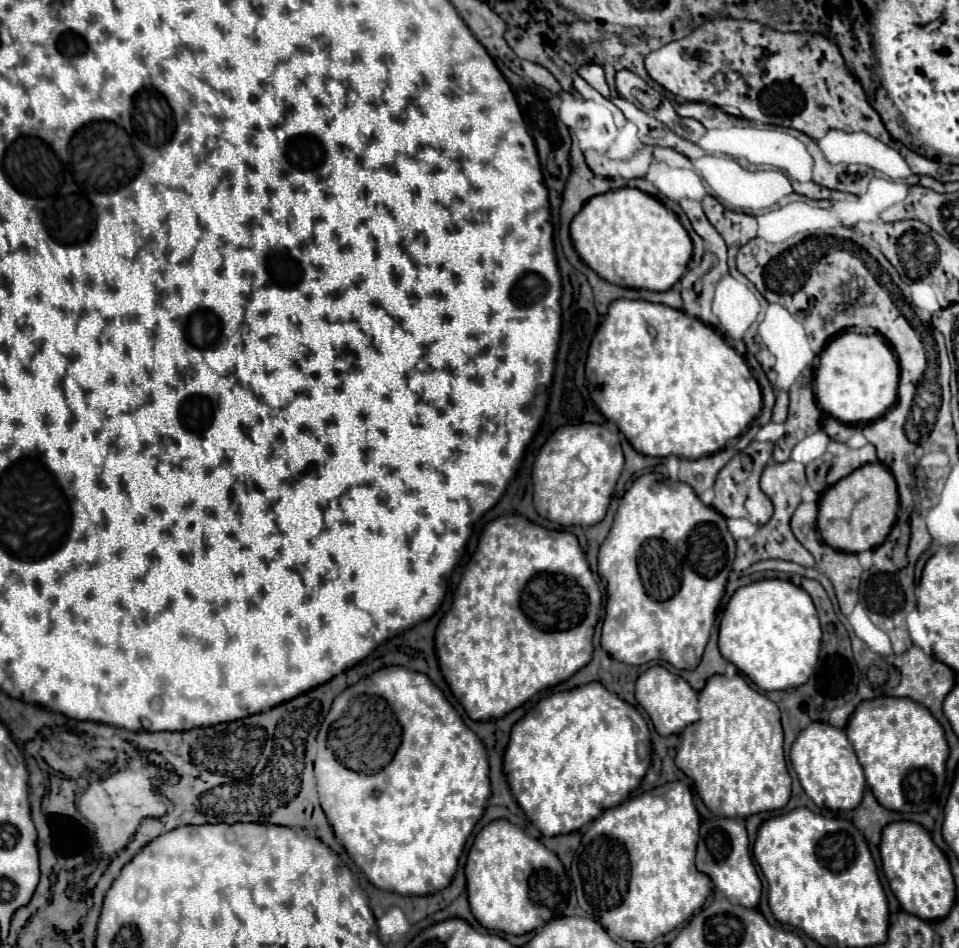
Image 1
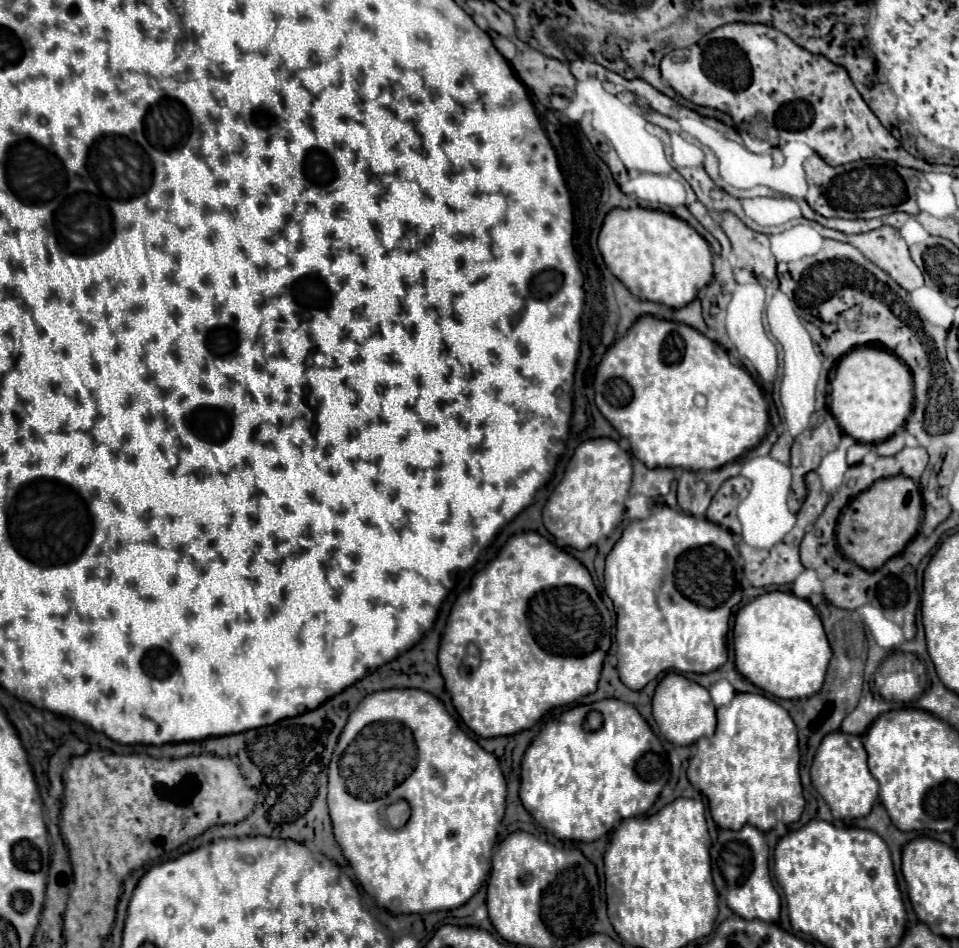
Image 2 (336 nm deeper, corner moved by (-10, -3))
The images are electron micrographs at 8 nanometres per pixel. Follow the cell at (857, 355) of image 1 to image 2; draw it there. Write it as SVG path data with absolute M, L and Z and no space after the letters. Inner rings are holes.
M856 347L838 361L830 381L830 395L830 411L846 435L858 443L882 443L906 423L908 413L912 411L912 373L886 349Z

